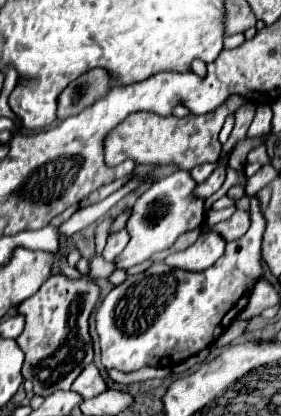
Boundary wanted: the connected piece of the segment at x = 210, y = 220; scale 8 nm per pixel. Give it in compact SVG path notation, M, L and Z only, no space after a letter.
M235 206L225 208L225 210L209 210L209 212L205 214L205 222L207 222L209 226L213 226L213 224L217 224L217 222L229 218L233 212L235 212Z

